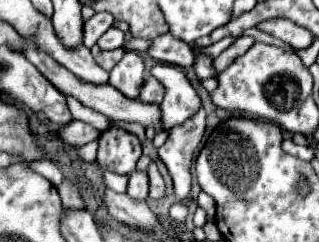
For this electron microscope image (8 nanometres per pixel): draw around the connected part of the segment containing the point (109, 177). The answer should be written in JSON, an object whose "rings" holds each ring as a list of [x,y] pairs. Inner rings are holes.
{"rings":[[[97,160],[93,162],[99,170],[101,170],[101,174],[103,174],[103,180],[105,180],[105,186],[107,188],[111,188],[111,190],[115,190],[115,192],[125,192],[125,188],[127,188],[127,176],[121,176],[121,174],[115,174],[115,172],[111,172],[111,170],[107,170],[105,166],[101,166]]]}

